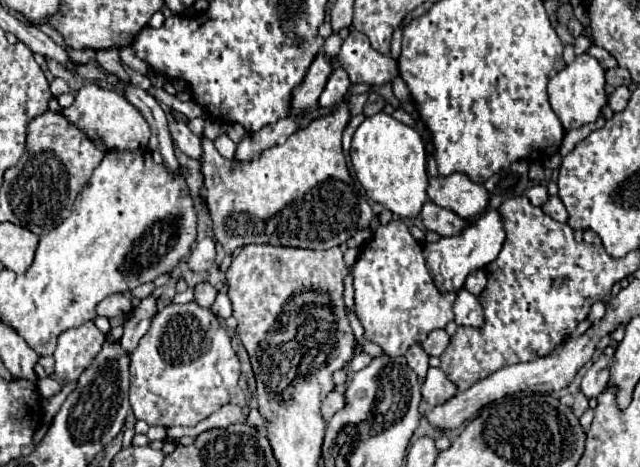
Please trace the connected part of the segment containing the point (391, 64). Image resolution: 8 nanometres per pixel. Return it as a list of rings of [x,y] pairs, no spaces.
[[[351,30],[351,34],[343,40],[337,62],[349,74],[351,82],[369,86],[387,84],[399,74],[397,62],[391,56],[379,54],[369,44],[369,38],[357,30]]]

